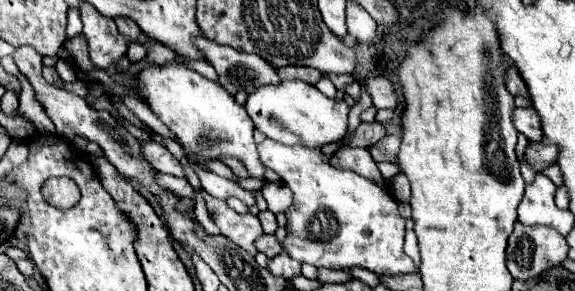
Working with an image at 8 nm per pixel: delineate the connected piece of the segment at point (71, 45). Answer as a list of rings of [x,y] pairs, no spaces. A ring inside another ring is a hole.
[[[84,34],[72,38],[72,40],[66,40],[64,42],[64,48],[72,54],[74,62],[78,64],[78,68],[84,68],[84,70],[94,70],[94,66],[90,64],[88,60],[88,46],[86,46],[86,38]]]

